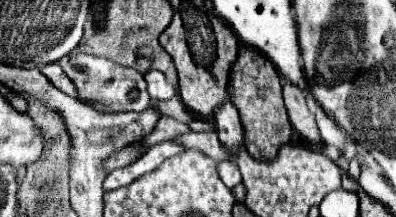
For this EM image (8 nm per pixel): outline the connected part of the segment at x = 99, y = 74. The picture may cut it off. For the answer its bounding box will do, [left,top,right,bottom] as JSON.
[59,53,151,113]

